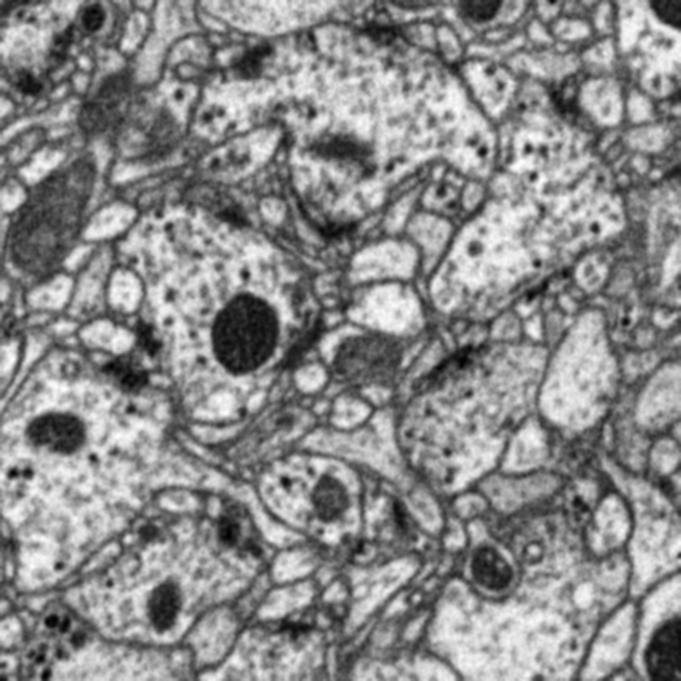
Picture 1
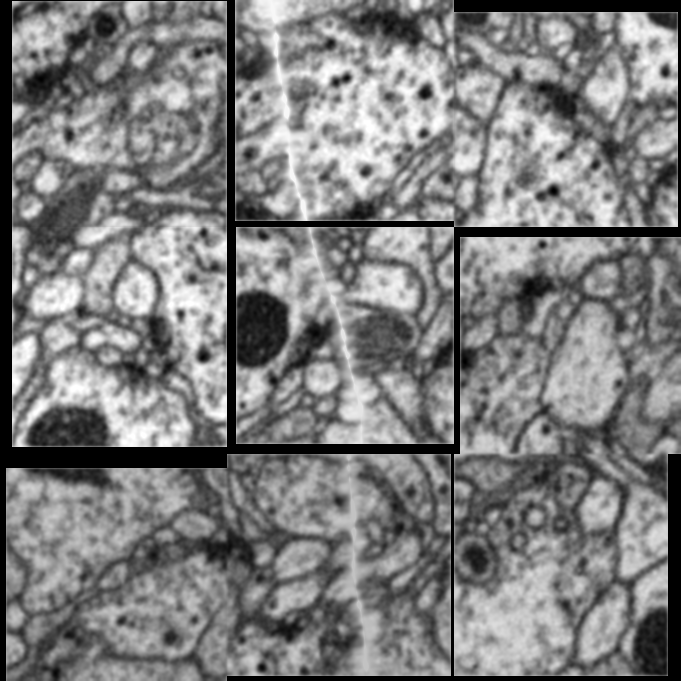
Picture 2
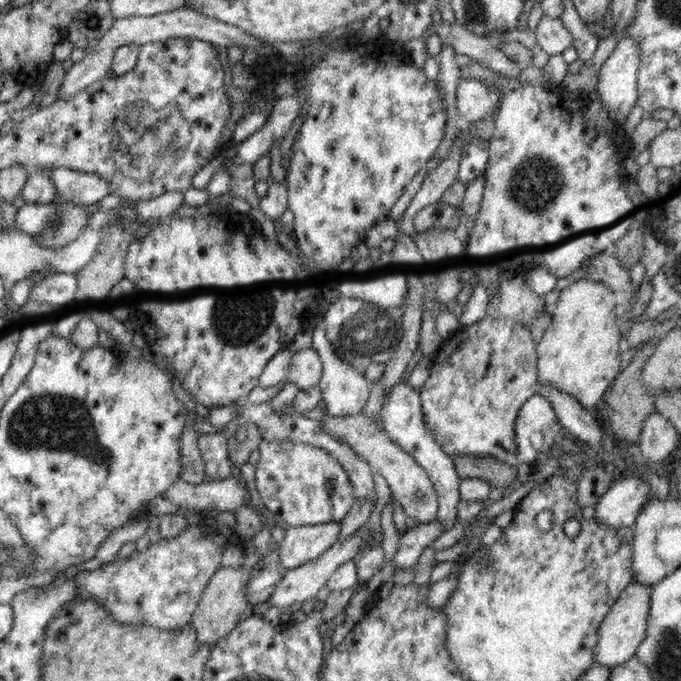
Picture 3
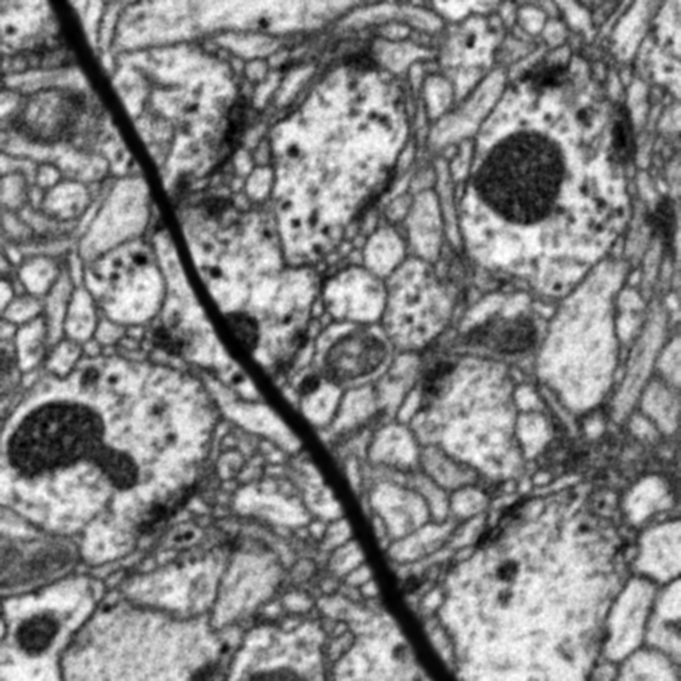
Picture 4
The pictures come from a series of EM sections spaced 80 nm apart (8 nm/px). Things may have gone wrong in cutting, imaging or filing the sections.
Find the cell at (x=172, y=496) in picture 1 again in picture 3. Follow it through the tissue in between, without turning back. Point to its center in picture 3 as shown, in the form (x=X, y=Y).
(x=228, y=496)

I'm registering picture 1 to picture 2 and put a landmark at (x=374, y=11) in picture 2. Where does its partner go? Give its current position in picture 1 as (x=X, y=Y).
(x=367, y=25)

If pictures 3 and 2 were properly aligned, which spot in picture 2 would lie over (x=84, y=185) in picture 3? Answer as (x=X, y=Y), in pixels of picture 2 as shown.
(x=94, y=180)

